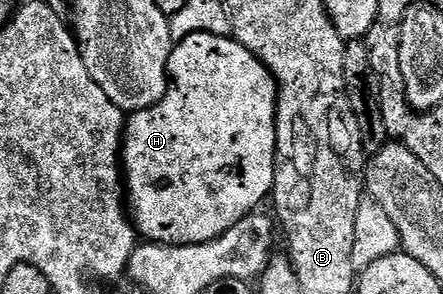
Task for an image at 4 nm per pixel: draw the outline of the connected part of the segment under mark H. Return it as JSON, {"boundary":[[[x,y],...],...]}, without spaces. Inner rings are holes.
{"boundary":[[[196,33],[190,35],[186,39],[179,39],[175,42],[174,50],[170,52],[170,60],[168,61],[168,69],[166,70],[168,76],[168,86],[166,89],[166,96],[162,98],[155,107],[149,107],[143,111],[133,112],[125,120],[124,123],[124,138],[122,140],[122,154],[120,156],[121,166],[124,168],[124,187],[128,192],[128,214],[133,222],[134,230],[143,240],[151,243],[163,243],[169,247],[179,247],[180,245],[196,245],[204,241],[212,241],[216,237],[220,237],[224,233],[228,233],[228,229],[232,229],[232,225],[236,225],[244,217],[255,214],[259,210],[258,207],[262,202],[271,198],[274,189],[274,158],[276,157],[276,117],[278,116],[278,83],[272,77],[272,73],[263,65],[251,51],[244,45],[240,45],[238,40],[233,37],[224,35],[209,35],[208,33]]]}

